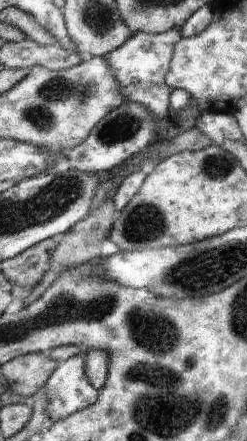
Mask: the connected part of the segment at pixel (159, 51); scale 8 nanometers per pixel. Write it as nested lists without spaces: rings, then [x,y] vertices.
[[[176,28],[159,34],[138,32],[128,38],[119,48],[106,55],[126,101],[140,102],[146,106],[156,122],[171,114],[180,114],[193,103],[188,92],[180,88],[171,89],[165,82],[171,55],[179,38],[180,30]]]

